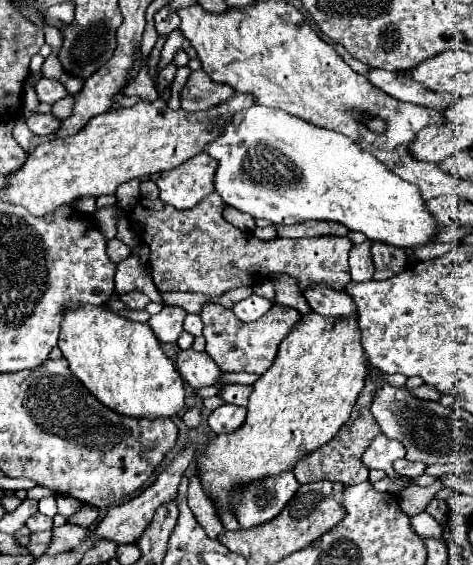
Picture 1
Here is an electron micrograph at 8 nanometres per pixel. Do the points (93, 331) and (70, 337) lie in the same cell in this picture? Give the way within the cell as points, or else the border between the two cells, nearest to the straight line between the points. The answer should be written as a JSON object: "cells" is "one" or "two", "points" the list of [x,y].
{"cells":"one","points":[[81,342]]}

